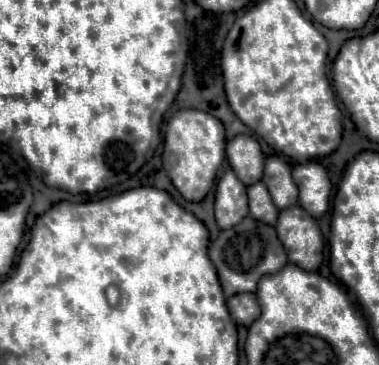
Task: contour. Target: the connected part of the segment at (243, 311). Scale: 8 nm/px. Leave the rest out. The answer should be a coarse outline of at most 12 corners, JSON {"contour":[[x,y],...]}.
{"contour":[[238,293],[228,301],[232,319],[244,327],[260,315],[254,293]]}

